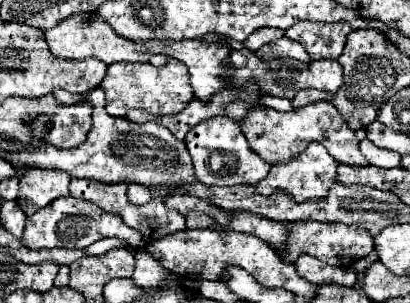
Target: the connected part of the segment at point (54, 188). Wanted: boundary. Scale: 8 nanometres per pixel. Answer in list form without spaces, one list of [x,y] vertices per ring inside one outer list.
[[[30,168],[20,178],[20,192],[18,204],[26,212],[26,216],[36,214],[40,208],[50,204],[54,198],[68,196],[70,176],[62,174],[60,170],[40,170]]]

